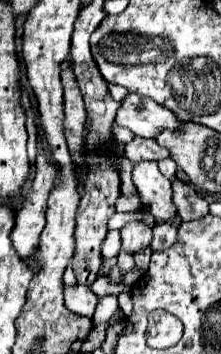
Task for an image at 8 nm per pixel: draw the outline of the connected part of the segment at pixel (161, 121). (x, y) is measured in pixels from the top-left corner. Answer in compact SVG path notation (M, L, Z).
M129 93L115 115L115 125L131 129L135 135L141 137L155 137L159 129L175 129L179 119L167 111L163 105Z

